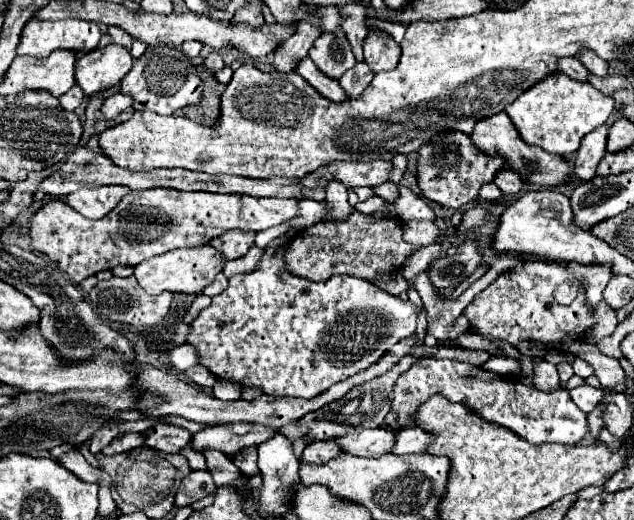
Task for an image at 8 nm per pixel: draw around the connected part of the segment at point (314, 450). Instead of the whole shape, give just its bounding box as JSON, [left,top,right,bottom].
[301,439,343,465]

